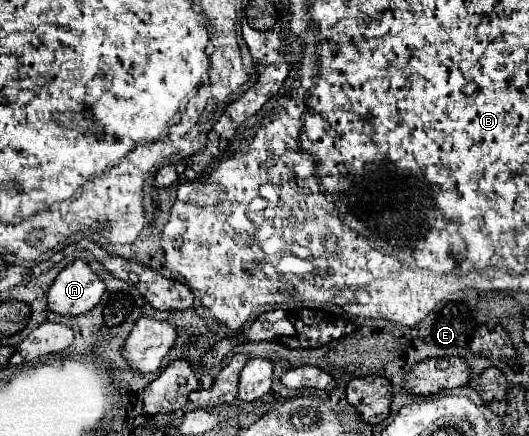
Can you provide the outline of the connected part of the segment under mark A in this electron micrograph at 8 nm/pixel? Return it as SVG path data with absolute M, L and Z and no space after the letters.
M74 261L50 285L46 309L58 315L82 315L100 301L102 293L104 283L92 273L86 261Z

